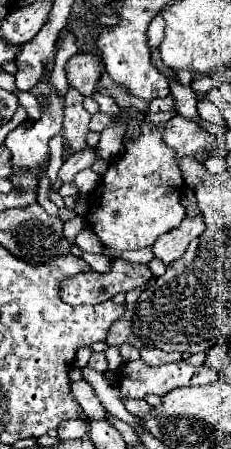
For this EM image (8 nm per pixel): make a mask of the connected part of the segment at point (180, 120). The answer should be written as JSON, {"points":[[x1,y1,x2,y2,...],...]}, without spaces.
{"points":[[175,115,169,123,165,123,163,141,175,149,177,159,189,155,193,157,197,151,203,151,215,143,215,135,211,131,205,131,197,121]]}

